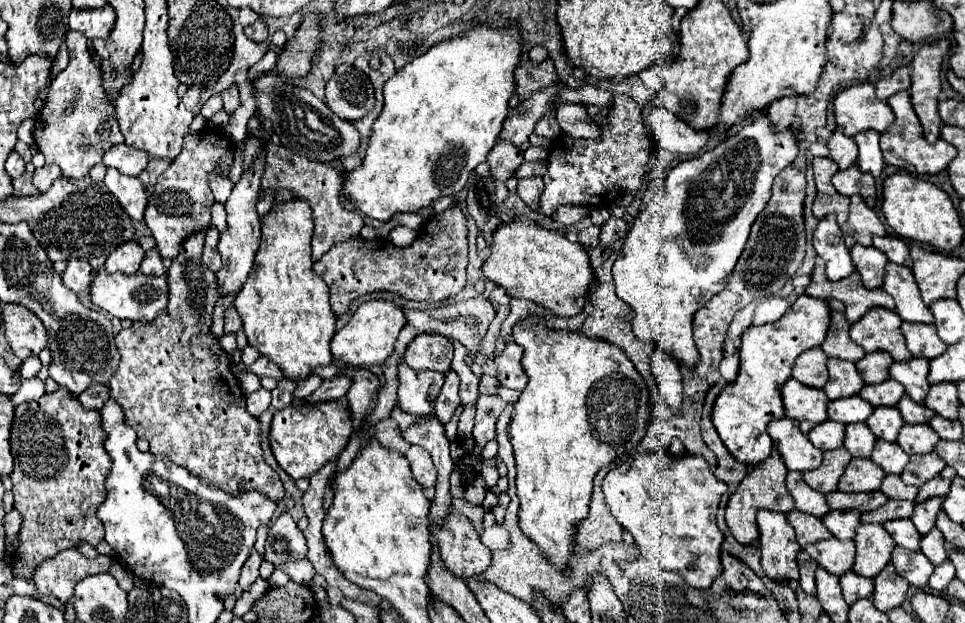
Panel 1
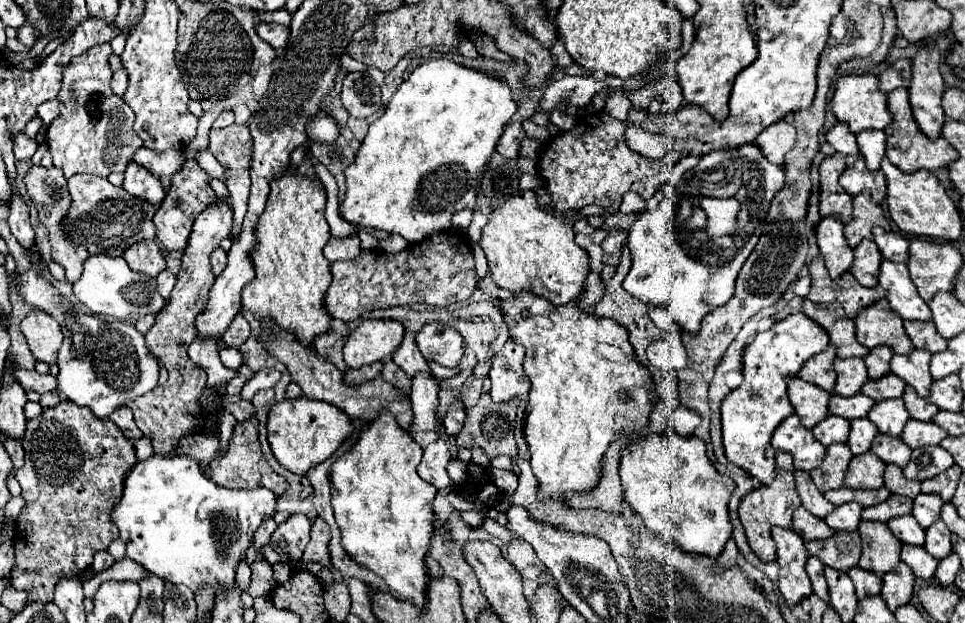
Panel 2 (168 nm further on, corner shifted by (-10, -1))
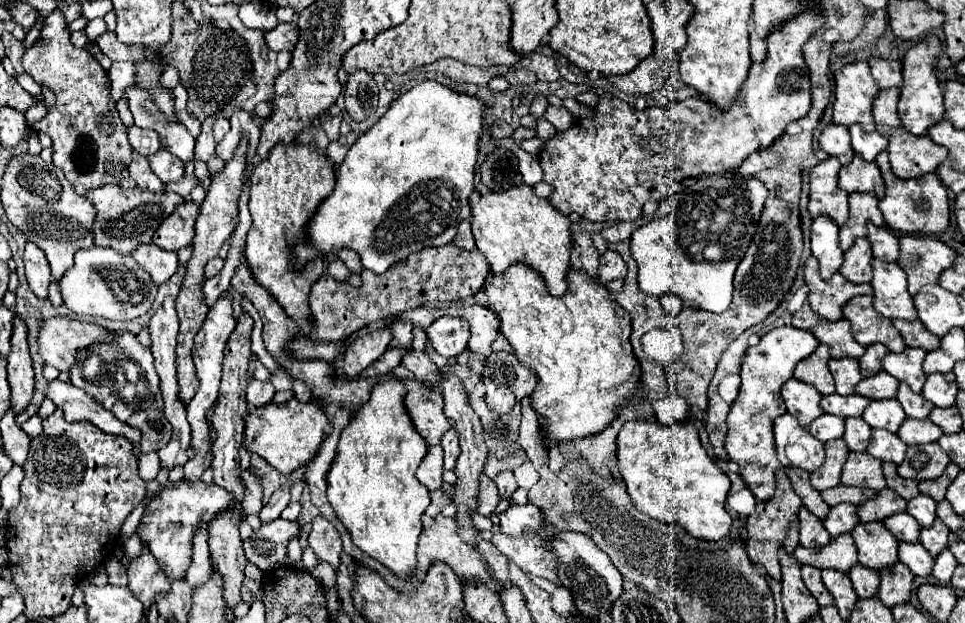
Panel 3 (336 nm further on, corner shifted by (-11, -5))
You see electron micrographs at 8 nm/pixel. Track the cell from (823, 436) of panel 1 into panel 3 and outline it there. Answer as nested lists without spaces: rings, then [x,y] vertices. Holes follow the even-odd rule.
[[[821,415],[809,425],[809,433],[819,439],[821,443],[827,443],[831,439],[841,439],[845,429],[845,419],[843,417],[831,417],[831,415]]]

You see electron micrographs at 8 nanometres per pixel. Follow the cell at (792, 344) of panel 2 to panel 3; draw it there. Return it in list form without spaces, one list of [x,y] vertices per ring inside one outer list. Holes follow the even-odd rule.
[[[791,325],[777,327],[765,333],[759,345],[749,347],[745,361],[741,365],[741,389],[727,415],[727,437],[725,451],[731,461],[739,465],[739,475],[743,475],[747,487],[757,501],[767,501],[775,493],[775,469],[779,467],[773,441],[773,421],[787,409],[781,399],[781,387],[793,377],[795,365],[809,357],[819,347],[819,341],[805,329],[795,329]]]

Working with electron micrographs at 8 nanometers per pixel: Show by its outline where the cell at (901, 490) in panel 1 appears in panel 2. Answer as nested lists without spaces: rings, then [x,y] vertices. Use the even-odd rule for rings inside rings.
[[[886,465],[884,471],[884,485],[890,493],[894,495],[904,495],[914,499],[920,493],[920,483],[918,481],[910,481],[902,475],[902,469],[896,465]]]

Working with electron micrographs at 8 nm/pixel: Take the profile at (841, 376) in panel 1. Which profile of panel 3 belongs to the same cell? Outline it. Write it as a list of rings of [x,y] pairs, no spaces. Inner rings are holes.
[[[845,357],[845,359],[831,359],[829,371],[835,379],[835,387],[839,395],[855,393],[855,385],[863,379],[859,373],[859,361]]]

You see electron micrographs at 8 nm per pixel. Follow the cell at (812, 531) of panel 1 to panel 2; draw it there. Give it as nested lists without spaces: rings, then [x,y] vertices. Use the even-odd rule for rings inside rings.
[[[800,507],[794,511],[794,531],[804,539],[804,541],[816,541],[816,539],[828,539],[834,535],[834,529],[830,529],[824,519],[814,517],[810,511]]]

